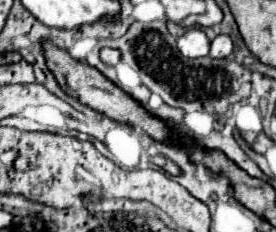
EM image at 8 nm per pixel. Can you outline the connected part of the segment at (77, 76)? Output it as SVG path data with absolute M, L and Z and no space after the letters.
M45 42L45 44L43 44L43 52L45 52L47 68L53 72L57 84L61 86L61 90L63 90L65 94L73 96L73 98L79 100L81 104L85 104L85 106L89 106L89 108L93 108L93 110L97 110L97 112L113 118L113 120L129 122L129 124L133 124L133 126L139 126L141 130L145 130L151 138L155 138L155 140L159 140L159 142L165 142L165 140L167 140L169 128L167 128L161 120L149 116L131 96L127 96L121 88L117 88L113 82L109 82L97 68L93 68L93 66L89 66L89 64L85 64L85 62L79 62L79 60L75 60L75 58L71 58L71 54L69 54L65 48L55 46L53 42L51 42L51 44Z

